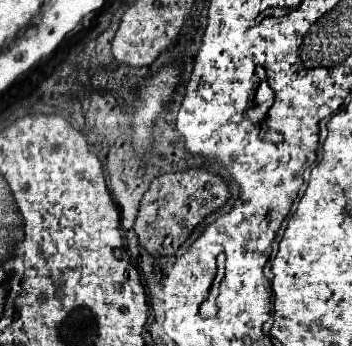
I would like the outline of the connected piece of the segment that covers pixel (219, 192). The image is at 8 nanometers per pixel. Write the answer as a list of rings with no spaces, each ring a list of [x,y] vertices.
[[[190,169],[190,171],[178,171],[176,175],[158,175],[152,181],[150,189],[144,193],[136,215],[134,231],[138,235],[140,247],[154,257],[174,255],[178,247],[194,231],[194,227],[208,213],[222,207],[226,199],[228,199],[228,185],[210,171]]]

